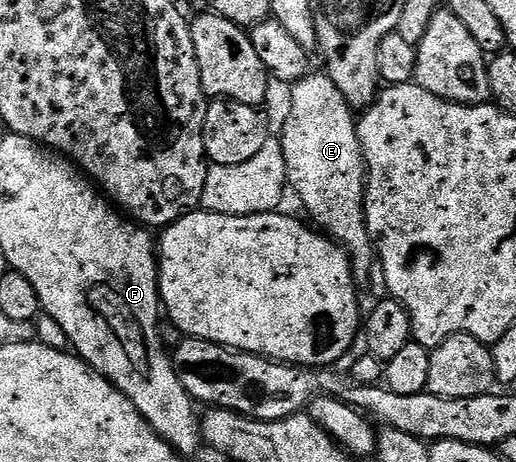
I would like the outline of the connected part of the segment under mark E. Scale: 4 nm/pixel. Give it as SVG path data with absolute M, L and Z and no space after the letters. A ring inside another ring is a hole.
M309 72L298 83L290 87L287 114L283 130L279 133L282 149L285 153L285 166L288 187L295 192L302 204L313 216L312 223L325 231L336 243L339 243L351 259L351 274L358 287L363 288L371 280L375 271L377 253L371 236L368 234L364 218L364 190L366 188L366 168L357 122L347 99L326 73Z

